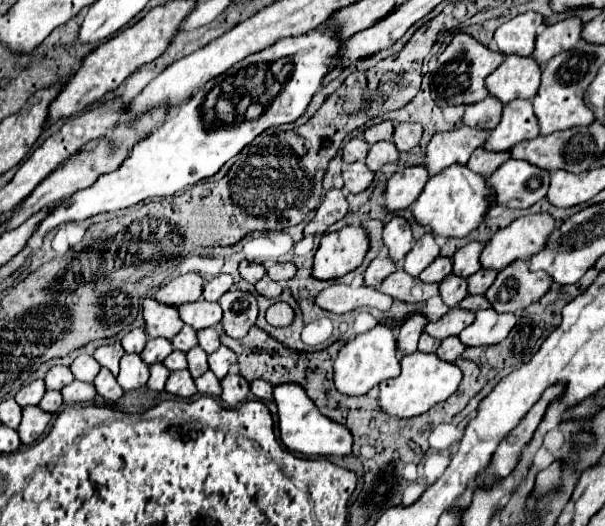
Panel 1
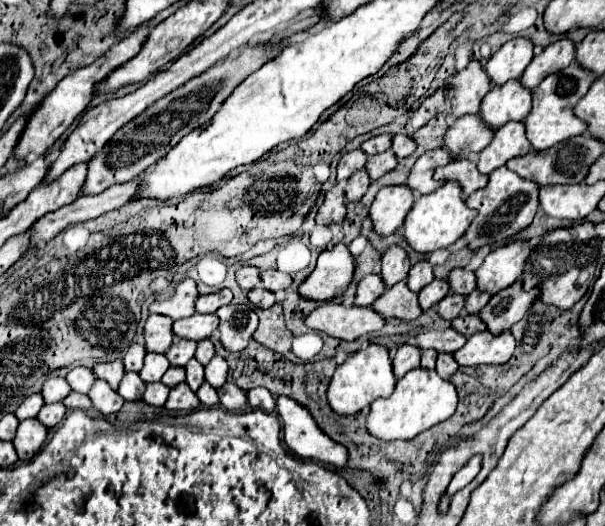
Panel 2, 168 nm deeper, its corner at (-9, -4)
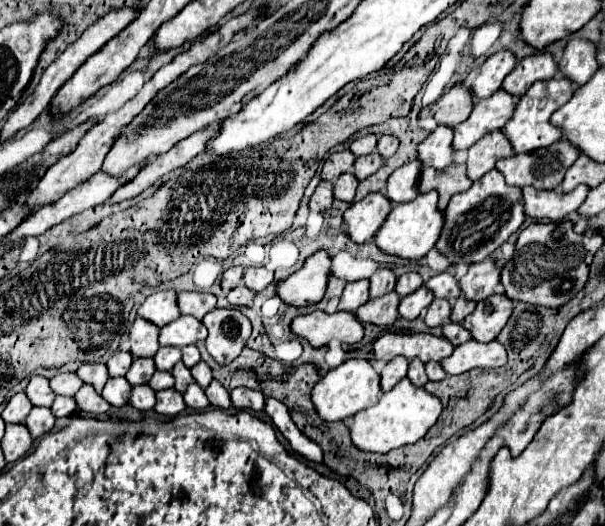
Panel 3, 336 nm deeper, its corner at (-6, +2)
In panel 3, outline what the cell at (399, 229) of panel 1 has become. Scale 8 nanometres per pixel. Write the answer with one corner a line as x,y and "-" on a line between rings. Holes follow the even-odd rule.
381,267
377,269
371,277
369,277
369,299
377,299
377,297
383,297
385,293
391,293
395,289
395,275
393,271
389,271
387,267

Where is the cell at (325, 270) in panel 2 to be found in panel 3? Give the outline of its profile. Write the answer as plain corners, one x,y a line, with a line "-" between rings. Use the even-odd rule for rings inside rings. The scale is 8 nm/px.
317,251
307,257
305,265
275,285
275,295
293,307
307,307
319,303
327,289
331,259
325,251

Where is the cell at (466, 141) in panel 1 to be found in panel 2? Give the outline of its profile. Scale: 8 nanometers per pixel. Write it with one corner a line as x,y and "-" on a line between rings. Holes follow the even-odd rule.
444,147
426,151
412,167
406,185
410,185
416,193
422,193
422,195
436,191
442,183
434,181
434,171
436,171
436,167
446,165
448,161
454,161
454,159
448,159
448,151
444,151

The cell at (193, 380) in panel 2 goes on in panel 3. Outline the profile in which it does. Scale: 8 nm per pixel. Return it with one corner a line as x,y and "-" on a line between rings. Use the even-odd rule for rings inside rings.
181,361
173,367
173,377
175,377
175,385
173,385
173,389
175,391
179,391
179,393
185,393
185,389
187,389
187,385
189,383
193,383
193,377
191,377
191,371
185,367
185,365
181,365

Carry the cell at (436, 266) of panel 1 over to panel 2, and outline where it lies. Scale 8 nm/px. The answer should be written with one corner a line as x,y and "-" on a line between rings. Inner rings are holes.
434,279
432,283
428,283
420,293
420,307
424,307
424,311
428,307
432,307
434,303
438,303
440,299
444,299
446,295
450,293
450,287
448,287
448,281
446,279

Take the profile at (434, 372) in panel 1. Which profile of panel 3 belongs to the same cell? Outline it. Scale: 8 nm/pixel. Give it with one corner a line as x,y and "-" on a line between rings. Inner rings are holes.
405,377
389,393
383,393
377,405
359,411
353,417
353,423
349,427
351,441
353,441
353,445
359,451
385,455
391,449
397,449
397,447
403,447
403,445
413,445
421,437
425,437
425,433
429,431
429,427
435,425
435,421
441,415
441,411
443,411
443,405
441,405
441,401
437,397
433,397
431,393
427,393
421,387
415,387

